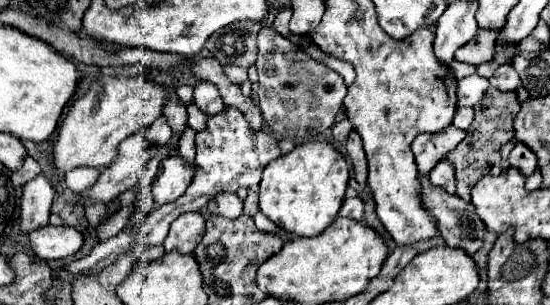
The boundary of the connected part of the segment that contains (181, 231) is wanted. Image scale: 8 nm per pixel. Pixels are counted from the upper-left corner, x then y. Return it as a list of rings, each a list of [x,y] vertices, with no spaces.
[[[183,213],[171,223],[163,247],[165,251],[177,249],[181,253],[193,253],[195,247],[201,243],[203,233],[205,233],[205,217],[201,213]]]

